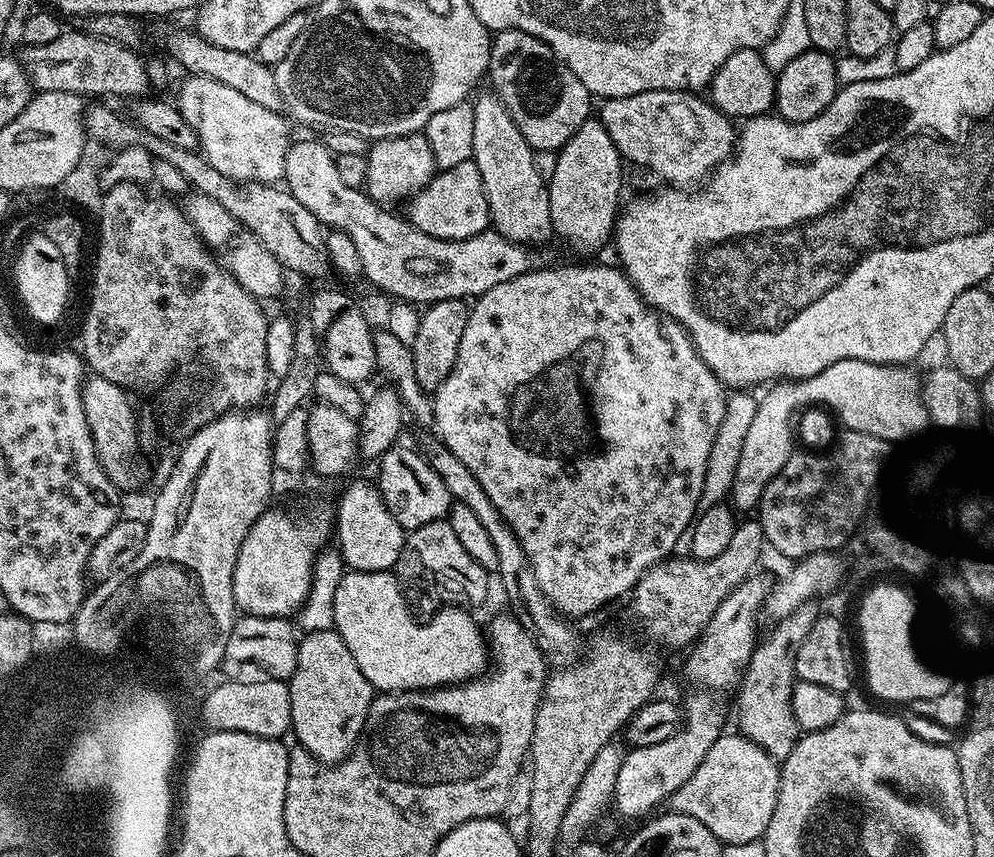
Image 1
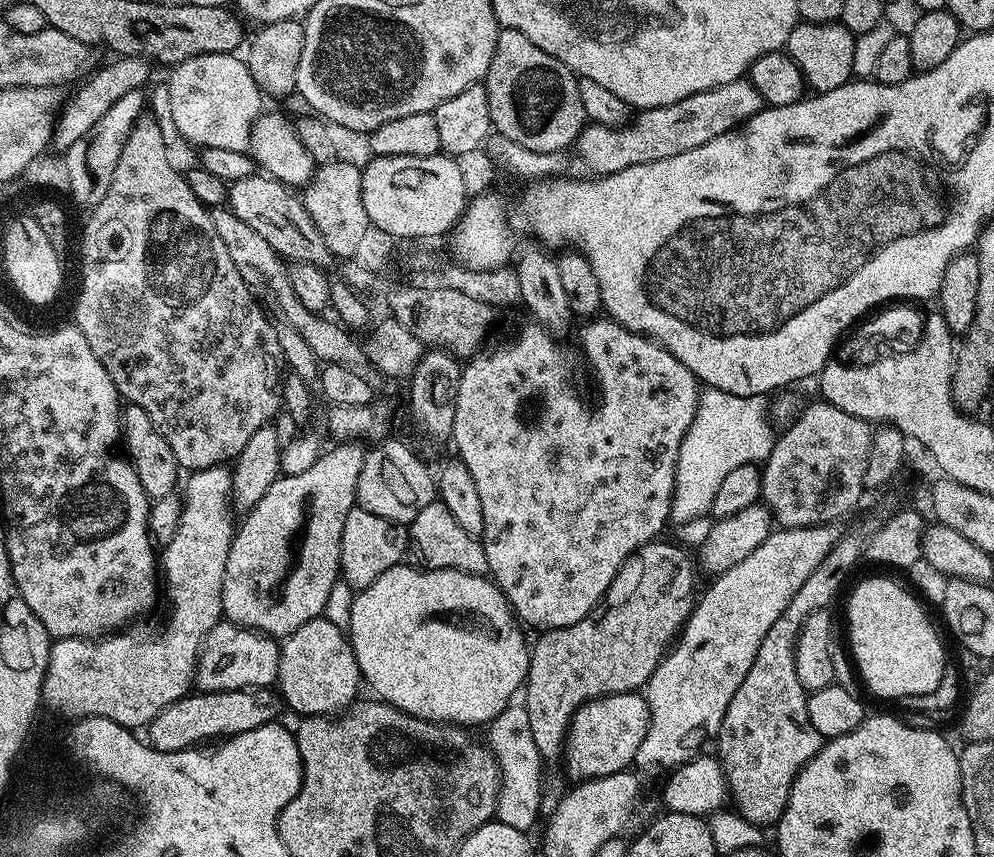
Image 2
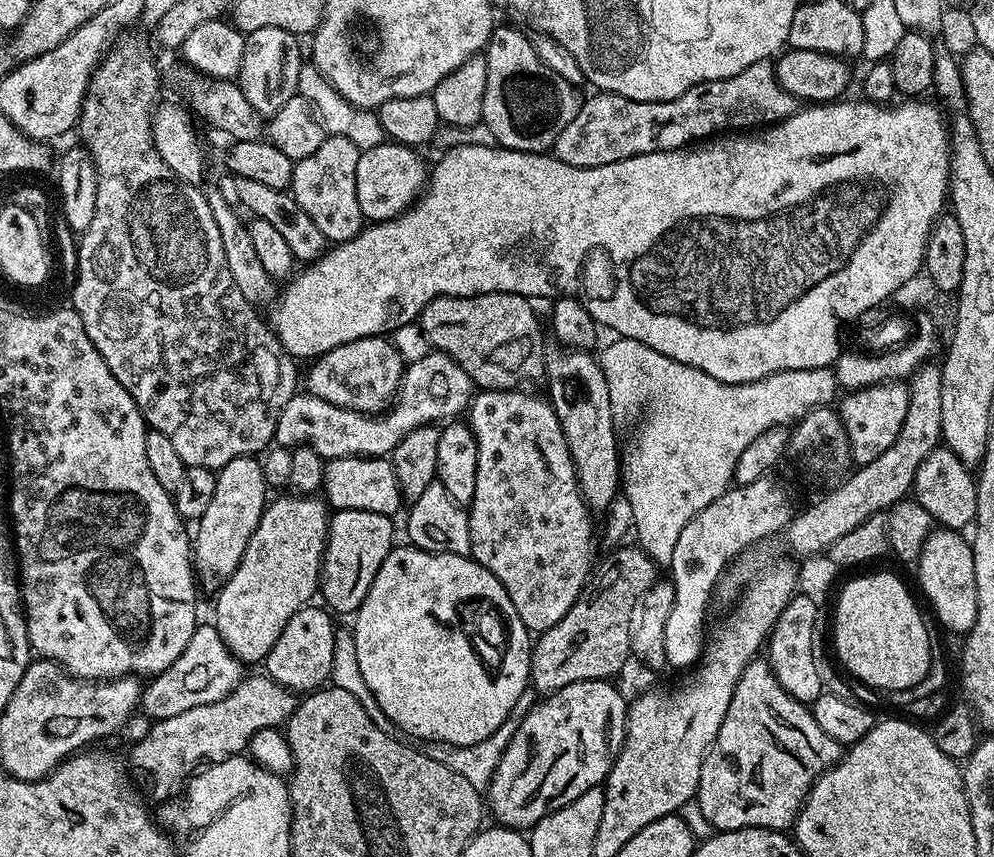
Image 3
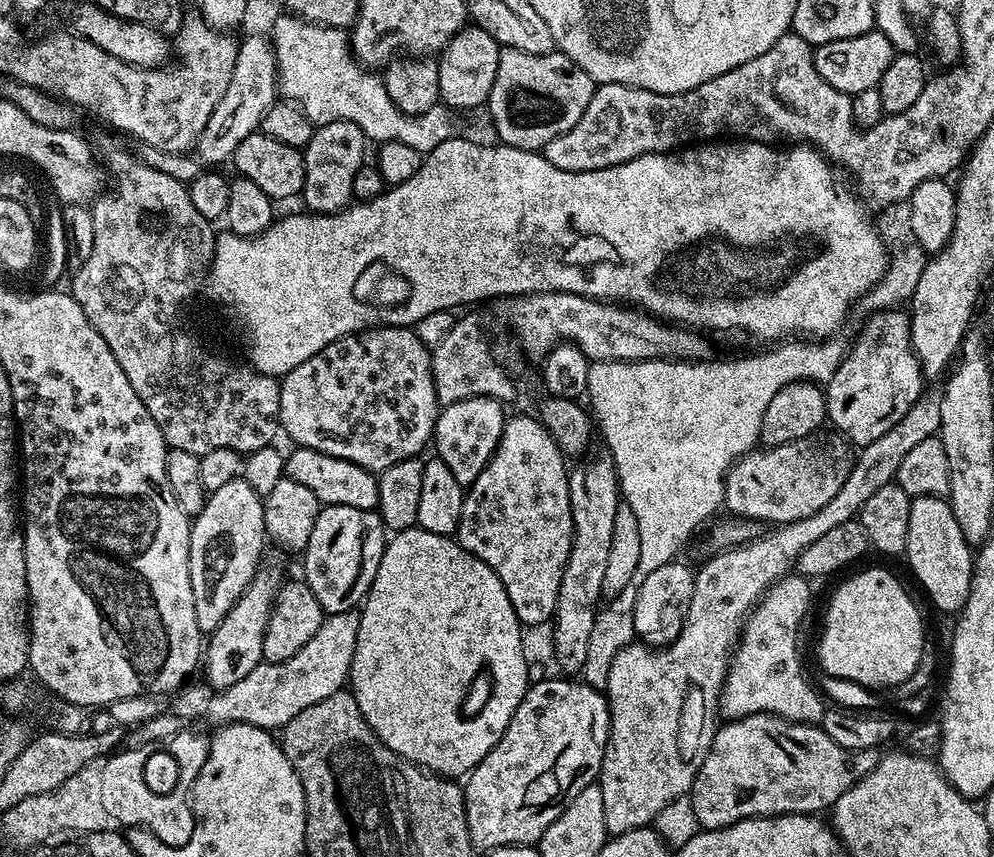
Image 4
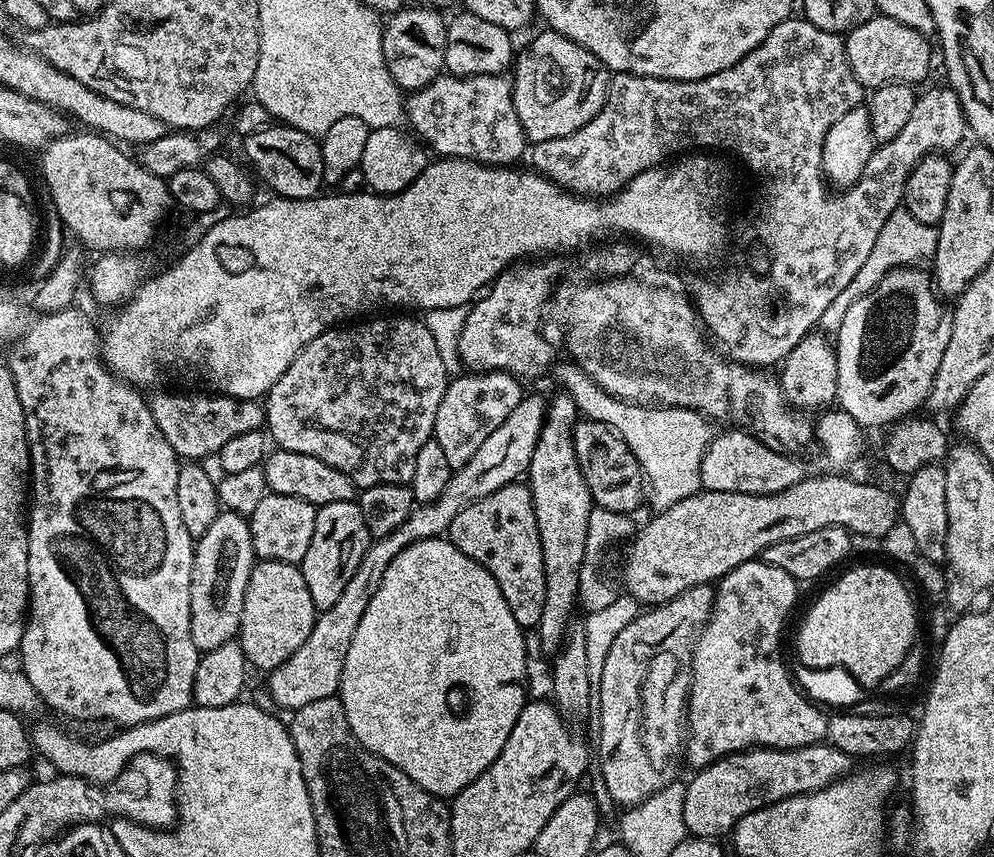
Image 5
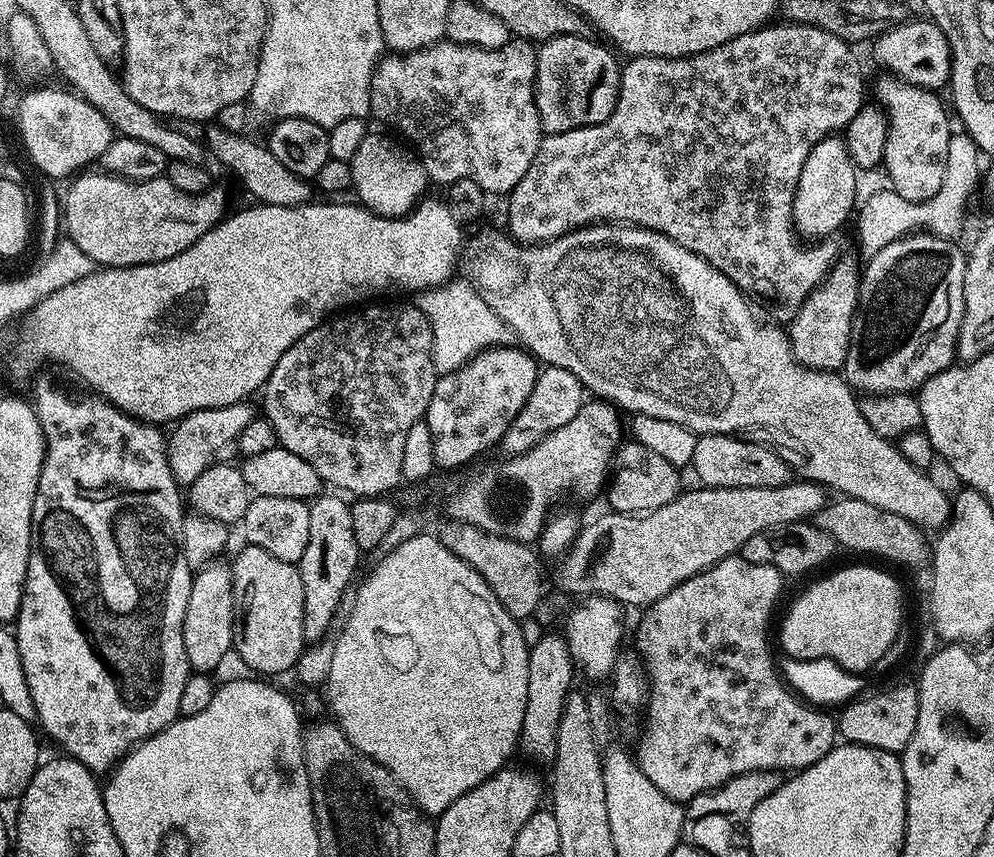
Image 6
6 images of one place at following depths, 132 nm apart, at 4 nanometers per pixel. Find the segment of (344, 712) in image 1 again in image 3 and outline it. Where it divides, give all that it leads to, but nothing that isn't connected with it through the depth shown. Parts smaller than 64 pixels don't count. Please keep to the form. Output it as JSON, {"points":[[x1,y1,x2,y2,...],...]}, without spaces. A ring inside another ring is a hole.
{"points":[[309,606,298,610,298,614,294,614,294,618,286,622,286,630,278,634,278,642,270,646,270,654,266,654,262,661,262,668,267,676,275,684,289,688,293,694,315,692,316,689,325,687,330,680,337,625,332,624,333,617,323,607,316,607]]}

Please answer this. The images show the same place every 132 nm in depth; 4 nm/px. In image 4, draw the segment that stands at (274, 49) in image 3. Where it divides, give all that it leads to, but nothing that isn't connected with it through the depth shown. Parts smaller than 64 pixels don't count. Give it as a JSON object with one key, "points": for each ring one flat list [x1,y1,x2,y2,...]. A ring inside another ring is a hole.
{"points":[[267,35,244,36,239,45,230,86,226,86,226,94,222,94,218,106,214,106,210,122,206,122,199,140,194,145,195,155,204,166,227,165,234,150,238,150,238,145,245,138,250,138,250,134,258,131,266,110,270,110,270,106,278,99,276,52,272,49,271,39]]}

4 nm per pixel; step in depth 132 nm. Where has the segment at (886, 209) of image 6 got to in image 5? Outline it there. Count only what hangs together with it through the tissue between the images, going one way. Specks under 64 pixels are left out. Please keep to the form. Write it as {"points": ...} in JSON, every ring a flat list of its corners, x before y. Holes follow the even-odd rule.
{"points":[[897,210,894,214,890,214,890,218,886,218,886,226,882,226,873,248,870,249,870,254,866,257,866,263,858,269,858,274,854,274,852,281,835,296,834,302,830,302,830,307,823,312,818,325,819,331,824,334,839,332,842,318,846,318,846,310,850,310,850,306,854,306,854,302,858,302,862,294,874,290,874,286,878,286,878,282,890,270,911,268,931,261,937,246,938,234,933,225,918,222,918,218,914,218,914,214,910,214,907,210]]}

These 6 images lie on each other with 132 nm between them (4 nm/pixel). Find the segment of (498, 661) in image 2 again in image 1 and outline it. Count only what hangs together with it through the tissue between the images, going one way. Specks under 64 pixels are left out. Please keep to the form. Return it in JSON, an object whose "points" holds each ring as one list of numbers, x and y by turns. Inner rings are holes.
{"points":[[345,571,334,594,334,630,354,654,358,670,380,692,442,688,475,680,489,667,490,648,471,611,445,606,429,624,415,624,400,584,391,571]]}

